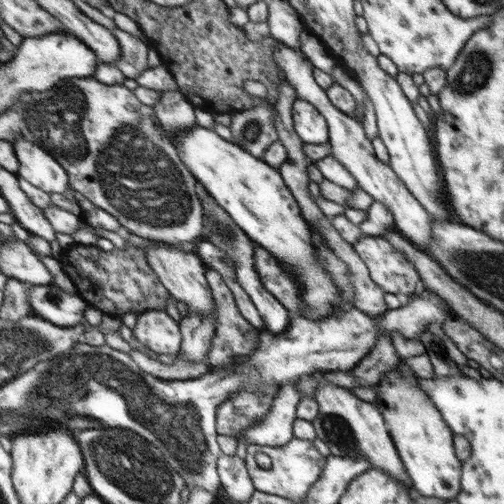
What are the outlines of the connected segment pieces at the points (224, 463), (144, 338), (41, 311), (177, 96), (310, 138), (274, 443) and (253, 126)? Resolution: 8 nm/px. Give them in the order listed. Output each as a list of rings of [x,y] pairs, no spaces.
[[[221,454],[219,473],[226,496],[230,500],[248,503],[255,488],[246,468],[245,460],[238,457],[238,455]]]
[[[150,310],[137,315],[133,335],[152,352],[173,356],[180,352],[178,324],[164,310]]]
[[[54,283],[32,285],[27,297],[32,314],[64,328],[82,325],[84,311],[89,307],[82,295],[68,293]]]
[[[179,90],[160,93],[161,100],[154,105],[155,115],[166,132],[179,134],[198,126],[194,106]]]
[[[297,98],[291,112],[293,128],[304,143],[318,145],[328,140],[327,120],[311,102]]]
[[[296,382],[281,386],[267,416],[258,425],[252,425],[250,429],[244,429],[242,433],[238,433],[235,436],[237,442],[272,447],[284,446],[290,442],[300,399]]]
[[[261,100],[258,106],[230,116],[232,142],[262,159],[272,144],[279,140],[274,128],[274,105]]]

